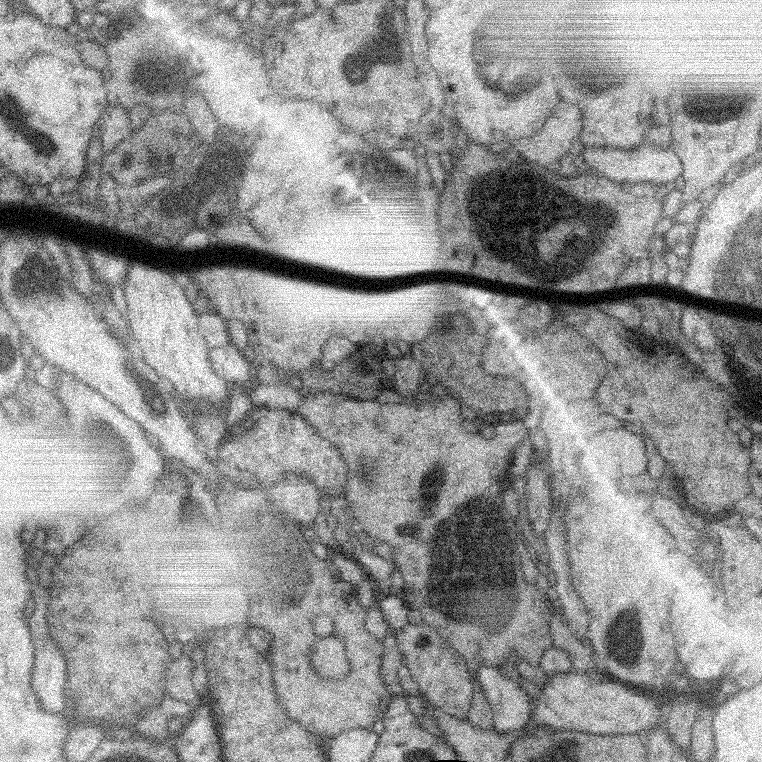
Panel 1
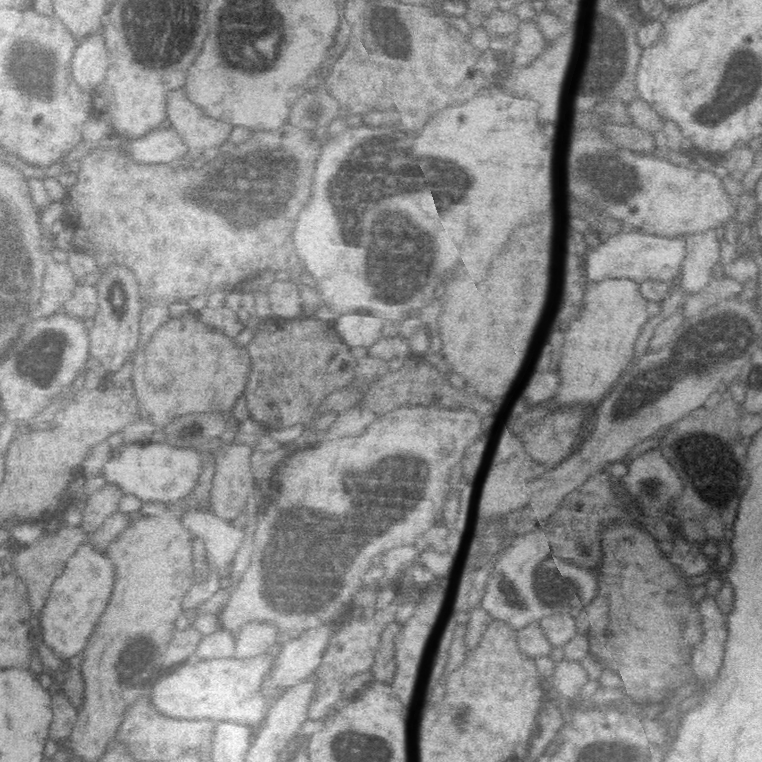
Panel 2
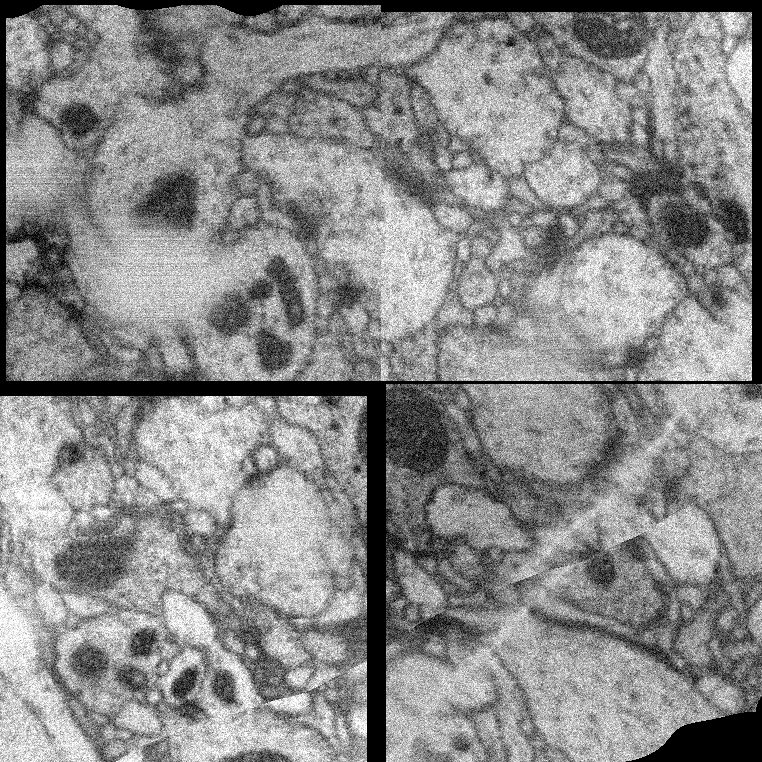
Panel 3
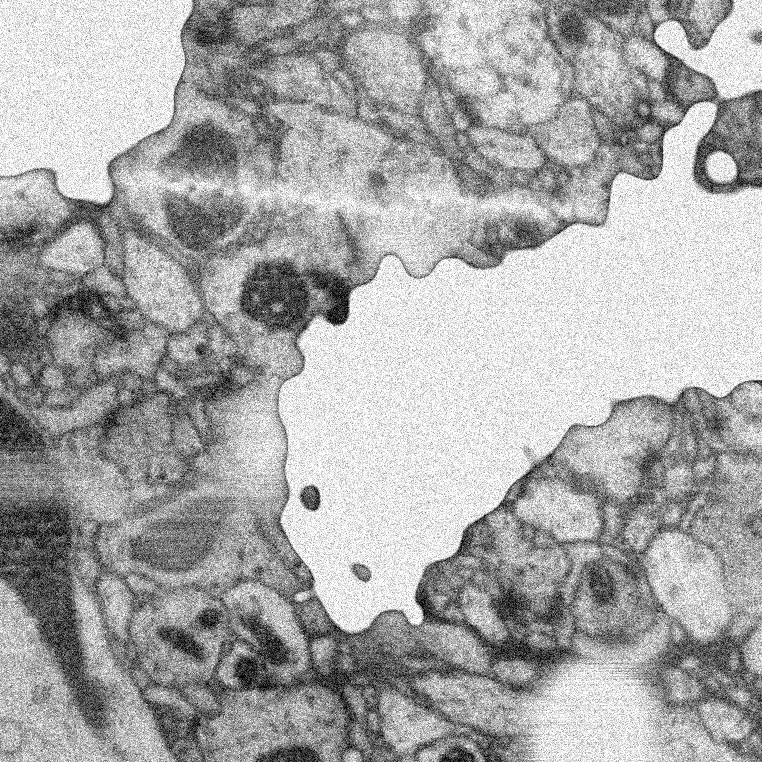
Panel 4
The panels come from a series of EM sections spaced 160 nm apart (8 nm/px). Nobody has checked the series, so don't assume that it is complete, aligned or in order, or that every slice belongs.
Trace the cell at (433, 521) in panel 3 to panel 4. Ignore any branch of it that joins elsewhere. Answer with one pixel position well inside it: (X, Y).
(571, 516)

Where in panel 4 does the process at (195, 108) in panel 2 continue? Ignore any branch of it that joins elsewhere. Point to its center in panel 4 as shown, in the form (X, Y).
(570, 139)

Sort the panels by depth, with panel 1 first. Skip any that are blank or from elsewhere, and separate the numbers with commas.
1, 2, 4, 3

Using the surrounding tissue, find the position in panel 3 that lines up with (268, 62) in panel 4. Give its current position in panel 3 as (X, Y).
(276, 92)

